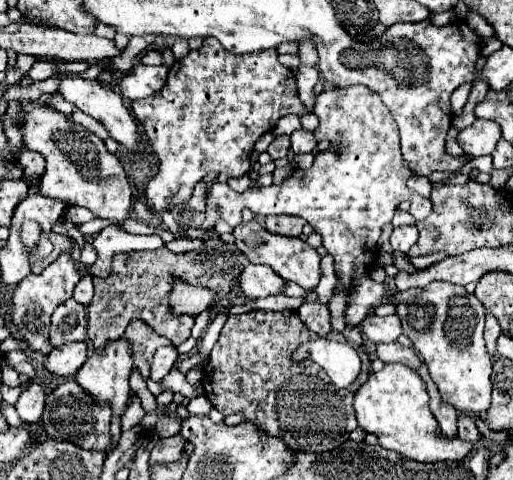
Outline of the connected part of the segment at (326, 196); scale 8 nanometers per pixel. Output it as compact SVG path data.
M357 84L347 88L327 88L321 94L315 96L315 108L313 112L319 118L319 128L315 130L315 136L323 136L329 140L329 146L325 150L319 150L315 154L313 166L307 170L295 170L285 182L271 184L271 186L259 186L249 188L243 194L237 194L229 188L229 184L213 182L207 196L207 208L205 208L205 220L201 230L213 230L219 220L225 220L229 226L241 224L241 210L249 208L255 216L271 216L271 214L291 214L305 218L321 236L323 246L329 250L329 254L335 258L335 272L337 278L345 284L347 292L347 326L359 326L371 310L381 304L389 296L389 288L385 284L379 284L371 280L367 268L377 258L377 240L381 234L381 226L391 222L397 206L401 202L410 202L409 213L415 221L421 221L431 214L431 200L421 198L417 192L411 192L407 188L407 180L413 176L409 166L405 166L401 146L399 146L399 128L387 110L387 106L381 102L379 94Z

